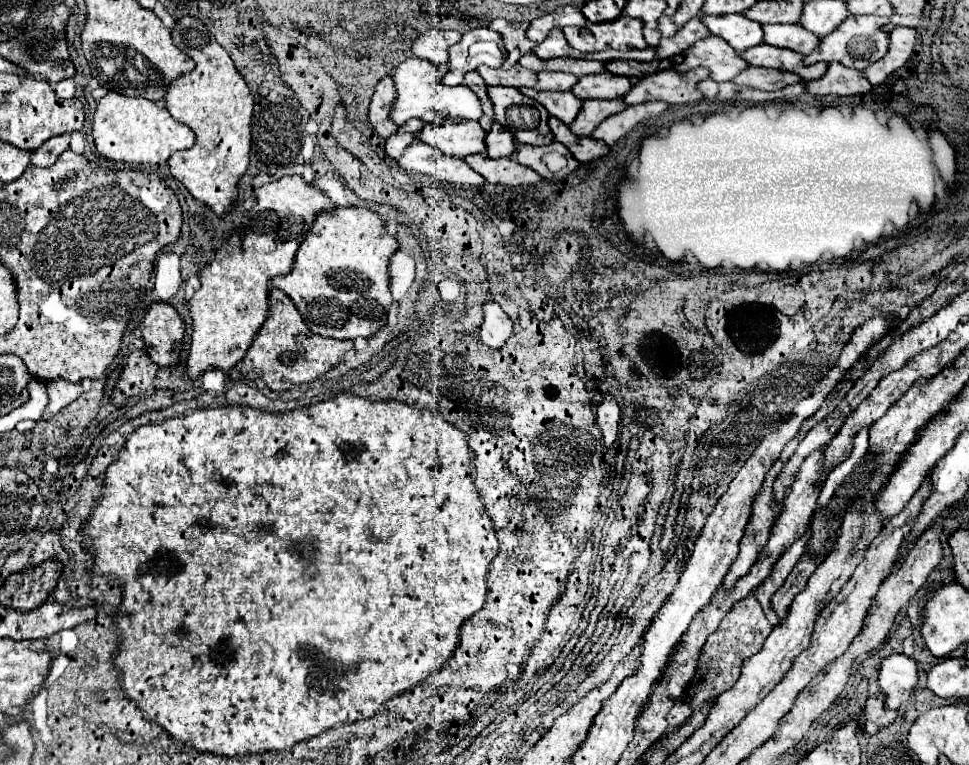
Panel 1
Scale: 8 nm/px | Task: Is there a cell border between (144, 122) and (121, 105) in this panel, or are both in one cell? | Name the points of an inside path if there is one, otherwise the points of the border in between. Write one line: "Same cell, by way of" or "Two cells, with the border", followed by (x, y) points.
Same cell, by way of (138, 125)

